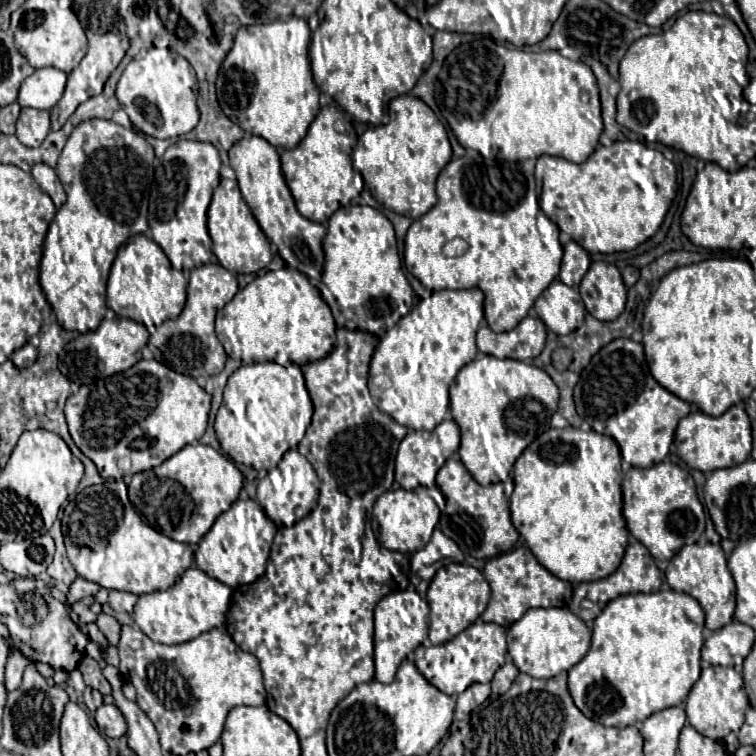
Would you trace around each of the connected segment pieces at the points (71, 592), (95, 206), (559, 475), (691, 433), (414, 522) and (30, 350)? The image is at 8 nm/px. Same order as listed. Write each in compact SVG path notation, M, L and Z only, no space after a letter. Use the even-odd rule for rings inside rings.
M75 578L71 584L69 584L69 590L67 590L67 602L73 604L77 600L83 600L87 596L95 596L99 590L99 584L95 582L89 582L85 578Z
M111 120L81 122L69 136L55 168L67 202L49 226L39 266L45 298L65 330L91 332L103 320L111 258L123 242L149 228L147 200L153 184L153 160L153 146L146 136Z
M549 428L539 434L513 466L515 490L509 498L511 520L535 558L557 578L571 584L605 578L619 568L627 548L627 528L621 514L621 452L613 438L595 430Z
M731 406L721 416L707 416L703 412L689 414L679 420L679 426L675 430L673 440L679 458L695 470L711 472L719 468L731 468L739 462L745 462L751 454L751 424L749 416L743 410L743 406Z
M399 488L399 490L387 490L377 498L373 507L373 519L377 523L374 533L379 544L383 544L389 550L413 554L429 542L431 532L439 522L439 508L433 502L433 498L427 496L423 490Z
M27 342L23 348L19 348L19 350L15 350L15 352L11 354L11 360L13 360L13 364L15 364L17 368L27 368L27 366L31 366L31 364L35 362L35 358L37 358L37 348L35 348L31 342Z

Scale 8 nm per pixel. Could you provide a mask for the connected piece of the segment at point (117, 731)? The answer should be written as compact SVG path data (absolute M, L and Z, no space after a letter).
M103 704L95 712L95 722L107 738L121 738L127 732L127 722L115 704Z

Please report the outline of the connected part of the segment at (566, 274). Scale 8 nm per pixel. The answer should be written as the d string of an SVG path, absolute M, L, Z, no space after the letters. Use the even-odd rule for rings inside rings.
M567 242L563 246L563 260L561 260L561 270L559 270L559 280L571 288L577 288L583 274L589 270L589 254L577 244L577 242Z

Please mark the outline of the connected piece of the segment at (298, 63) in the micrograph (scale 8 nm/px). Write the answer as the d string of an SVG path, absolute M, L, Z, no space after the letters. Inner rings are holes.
M291 16L285 22L269 22L261 26L243 26L231 52L223 61L242 69L255 78L249 106L243 112L241 126L247 134L265 138L277 148L295 148L307 134L309 124L319 112L319 88L313 82L309 62L311 30L303 18Z

